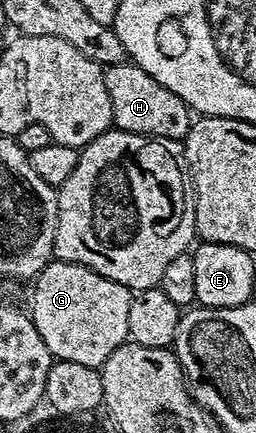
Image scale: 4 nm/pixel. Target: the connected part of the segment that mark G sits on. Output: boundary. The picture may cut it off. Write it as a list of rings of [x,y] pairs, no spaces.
[[[54,258],[32,281],[31,287],[33,325],[56,359],[100,369],[102,362],[129,340],[127,313],[134,293],[127,286],[111,282],[111,278],[103,278],[103,274],[82,264]]]

